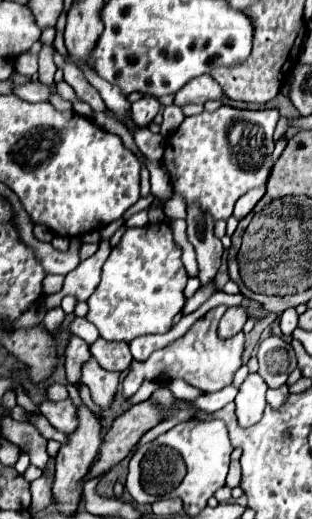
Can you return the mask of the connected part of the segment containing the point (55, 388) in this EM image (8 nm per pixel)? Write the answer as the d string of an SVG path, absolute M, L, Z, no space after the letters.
M54 383L48 387L48 399L50 401L64 401L64 399L68 399L68 389L64 385Z

